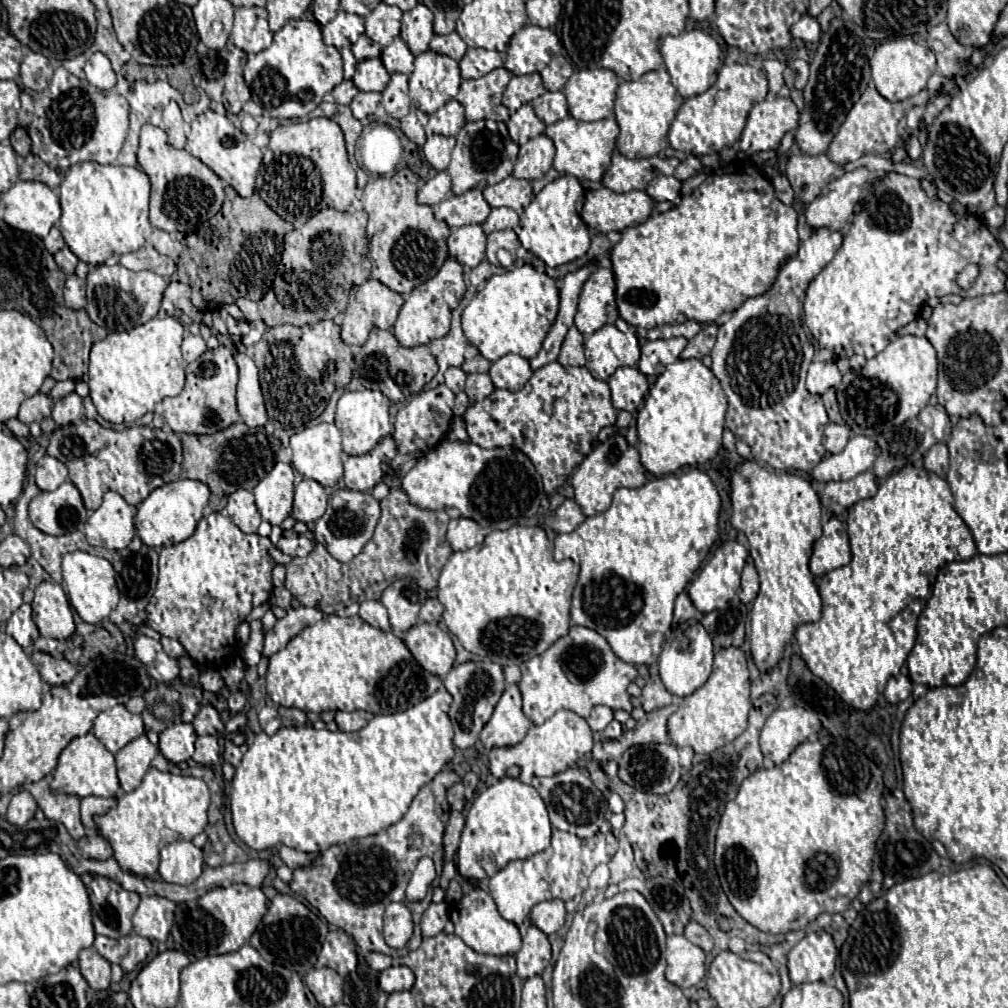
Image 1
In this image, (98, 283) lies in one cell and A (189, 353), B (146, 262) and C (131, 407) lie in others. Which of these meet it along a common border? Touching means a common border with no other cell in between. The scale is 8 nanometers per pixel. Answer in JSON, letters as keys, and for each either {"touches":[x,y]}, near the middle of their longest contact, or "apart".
{"A":"apart","B":{"touches":[141,270]},"C":{"touches":[132,327]}}

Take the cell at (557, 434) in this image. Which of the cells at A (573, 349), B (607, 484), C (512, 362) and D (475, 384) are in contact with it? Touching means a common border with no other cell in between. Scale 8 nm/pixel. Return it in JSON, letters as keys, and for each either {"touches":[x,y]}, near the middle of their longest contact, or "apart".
{"A":{"touches":[569,365]},"B":{"touches":[579,464]},"C":{"touches":[517,389]},"D":{"touches":[484,398]}}

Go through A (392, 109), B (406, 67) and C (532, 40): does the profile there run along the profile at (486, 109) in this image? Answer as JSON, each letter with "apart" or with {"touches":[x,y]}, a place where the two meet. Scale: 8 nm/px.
{"A":"apart","B":"apart","C":{"touches":[508,70]}}

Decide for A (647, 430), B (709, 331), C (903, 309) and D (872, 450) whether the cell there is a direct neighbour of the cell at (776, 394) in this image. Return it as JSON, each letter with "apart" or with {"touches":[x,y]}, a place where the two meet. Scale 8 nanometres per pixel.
{"A":{"touches":[724,393]},"B":{"touches":[715,338]},"C":{"touches":[808,286]},"D":{"touches":[818,463]}}

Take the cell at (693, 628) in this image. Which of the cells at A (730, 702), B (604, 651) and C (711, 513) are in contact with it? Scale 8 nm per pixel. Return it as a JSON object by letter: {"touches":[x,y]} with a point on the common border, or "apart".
{"A":{"touches":[704,682]},"B":"apart","C":{"touches":[663,643]}}

